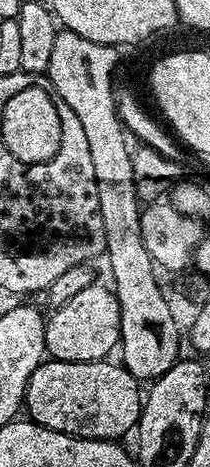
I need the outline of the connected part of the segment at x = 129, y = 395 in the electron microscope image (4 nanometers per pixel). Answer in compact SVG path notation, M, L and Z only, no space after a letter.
M46 359L41 362L39 367L35 367L35 371L31 375L31 379L25 388L25 404L23 406L24 412L27 414L28 420L34 421L37 425L47 427L51 431L59 431L66 433L69 437L86 437L92 441L117 441L121 439L124 433L132 434L137 427L137 421L141 418L141 403L143 400L143 389L140 389L138 378L130 375L125 370L125 366L120 363L114 363L112 360L106 359L104 361L88 361L87 363L67 363L66 361L55 361Z

